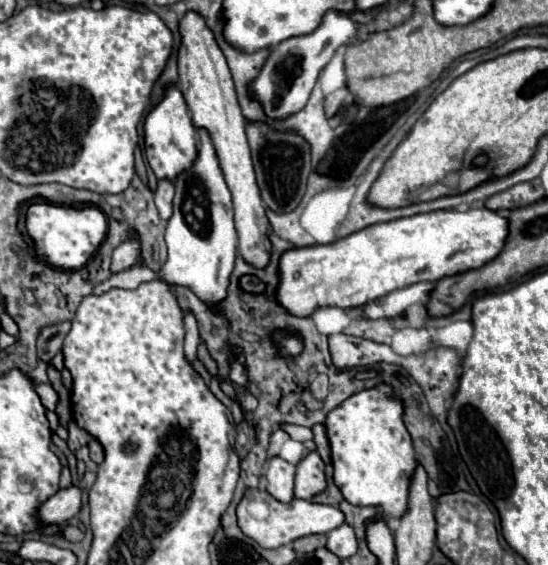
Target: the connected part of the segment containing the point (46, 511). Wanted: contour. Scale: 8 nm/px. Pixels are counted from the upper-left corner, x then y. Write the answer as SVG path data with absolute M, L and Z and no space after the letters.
M71 486L71 488L59 490L51 498L47 498L37 510L37 520L41 526L63 524L63 522L75 518L79 508L81 508L81 490Z

